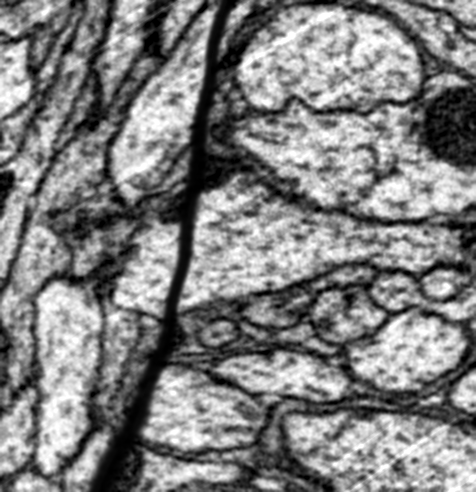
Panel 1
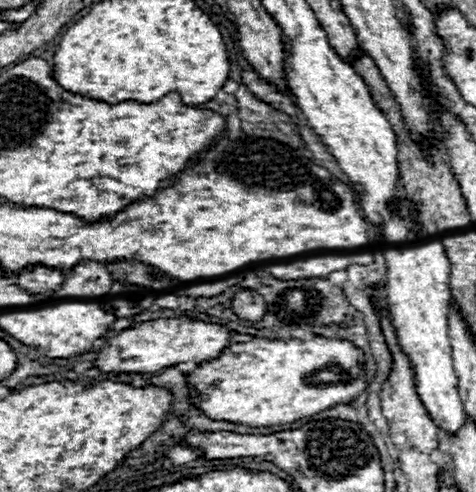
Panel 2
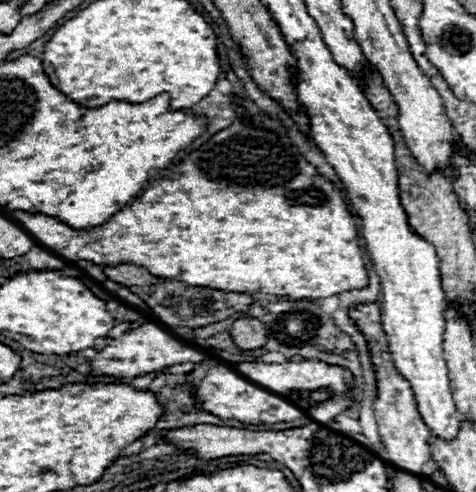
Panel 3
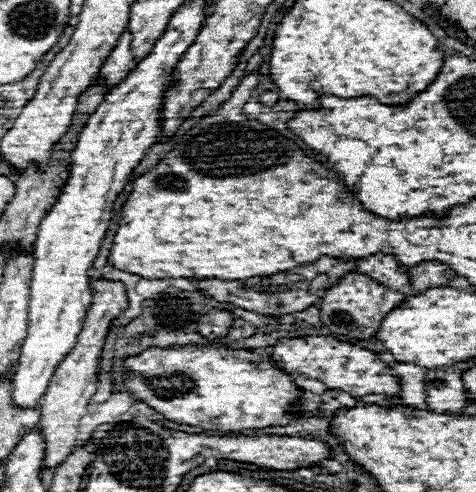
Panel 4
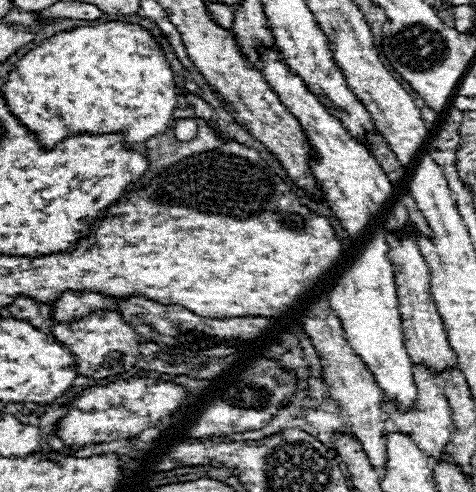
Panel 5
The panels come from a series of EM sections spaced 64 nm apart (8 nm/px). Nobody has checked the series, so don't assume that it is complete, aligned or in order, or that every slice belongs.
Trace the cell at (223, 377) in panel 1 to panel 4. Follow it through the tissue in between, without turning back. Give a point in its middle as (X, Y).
(342, 367)

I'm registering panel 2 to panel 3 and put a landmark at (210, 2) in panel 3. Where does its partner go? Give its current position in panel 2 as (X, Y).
(213, 4)

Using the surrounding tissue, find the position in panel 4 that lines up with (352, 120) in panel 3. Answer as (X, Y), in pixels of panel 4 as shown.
(127, 105)

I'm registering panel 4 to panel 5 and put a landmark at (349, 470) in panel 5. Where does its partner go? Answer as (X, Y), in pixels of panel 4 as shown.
(87, 458)

